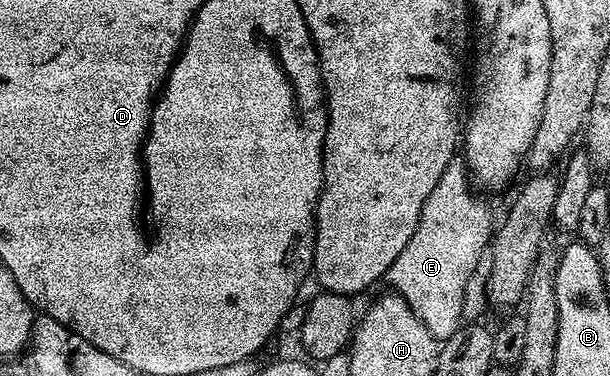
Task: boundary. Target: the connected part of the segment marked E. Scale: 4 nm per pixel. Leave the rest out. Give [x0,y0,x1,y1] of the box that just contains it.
[384,157,496,341]

